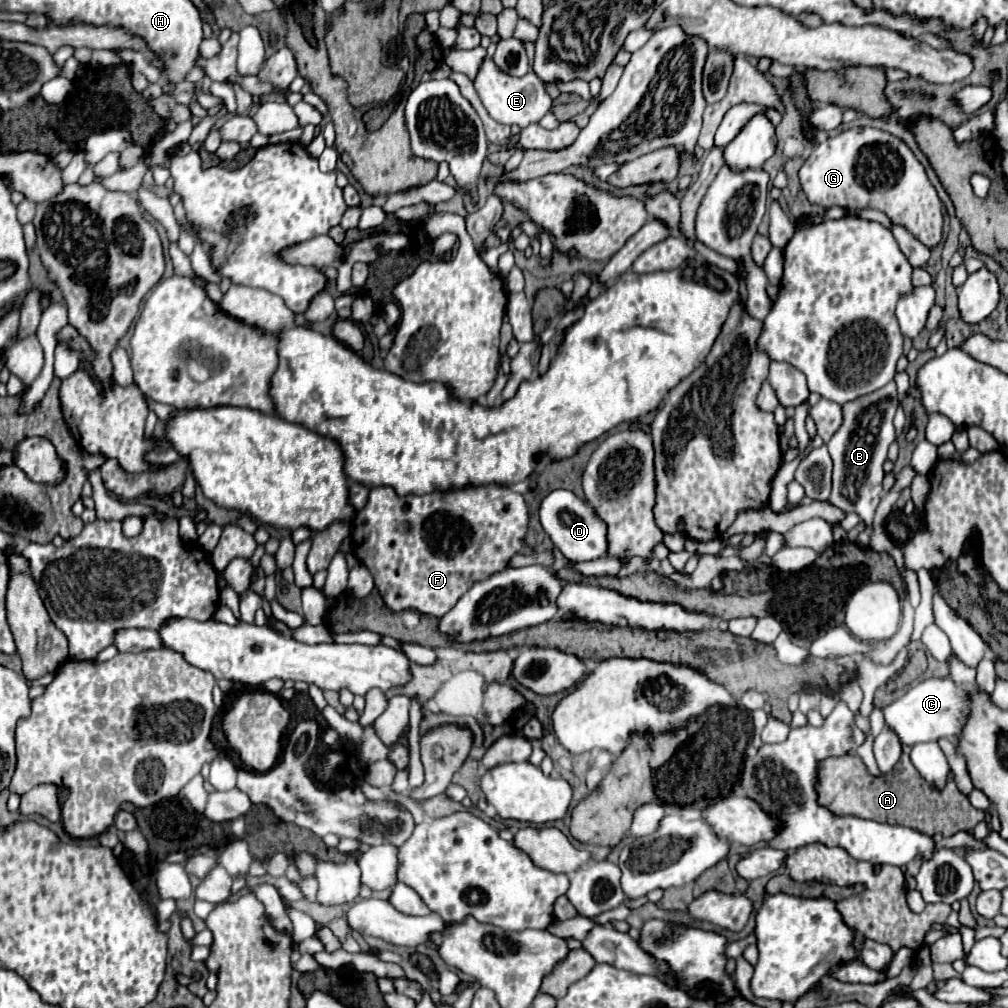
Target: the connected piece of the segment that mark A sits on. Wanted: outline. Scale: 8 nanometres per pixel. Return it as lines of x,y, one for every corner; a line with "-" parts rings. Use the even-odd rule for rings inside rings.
902,755
894,771
880,777
872,777
860,757
830,757
822,761
822,765
818,765
818,799
836,815
854,815
878,823
902,825
918,829
926,835
942,833
944,837
948,837
956,831
972,833
972,829
986,819
986,813
972,807
968,797
956,789
952,775
946,789
936,791
932,789
932,785
926,785
926,781
922,781
908,755

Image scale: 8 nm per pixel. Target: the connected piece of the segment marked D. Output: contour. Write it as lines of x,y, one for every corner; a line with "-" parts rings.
556,489
552,491
540,505
540,521
554,547
570,561
594,561
600,557
608,557
608,539
606,539
606,523
596,515
596,511
578,499
572,491

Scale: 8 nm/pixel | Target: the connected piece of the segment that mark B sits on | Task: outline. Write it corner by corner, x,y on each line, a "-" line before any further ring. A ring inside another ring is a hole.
894,381
884,385
882,389
876,389
874,393
848,401
842,405
842,425
828,441
828,451
834,461
830,503
836,505
838,509
842,509
844,513
856,513
868,525
868,529
864,533
860,533
860,537
858,537
858,543
864,547
870,545
872,517
884,495
882,465
886,461
888,447
896,439
894,425
892,425
896,407
898,407
898,397
896,397

